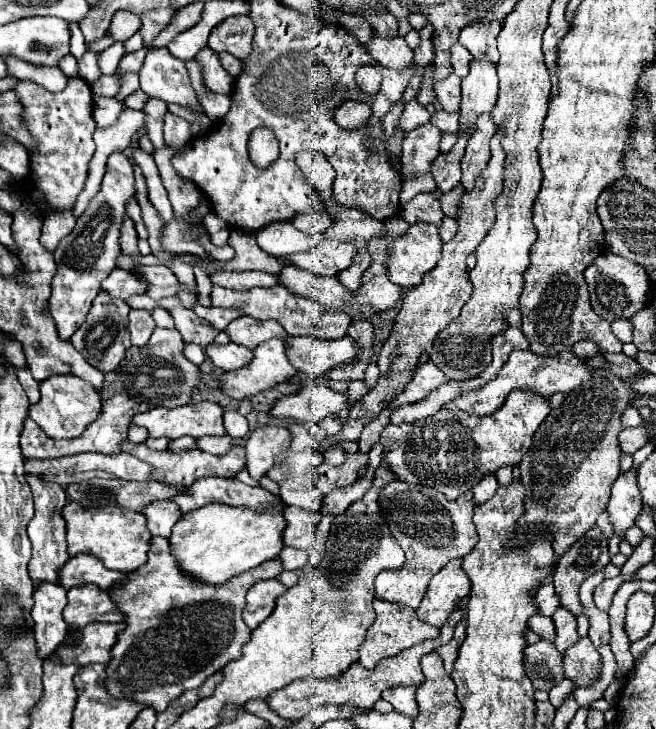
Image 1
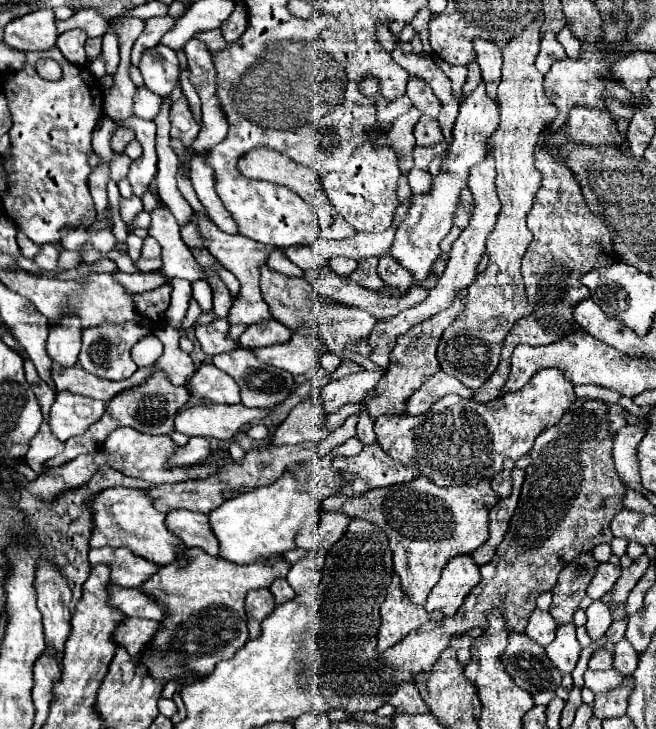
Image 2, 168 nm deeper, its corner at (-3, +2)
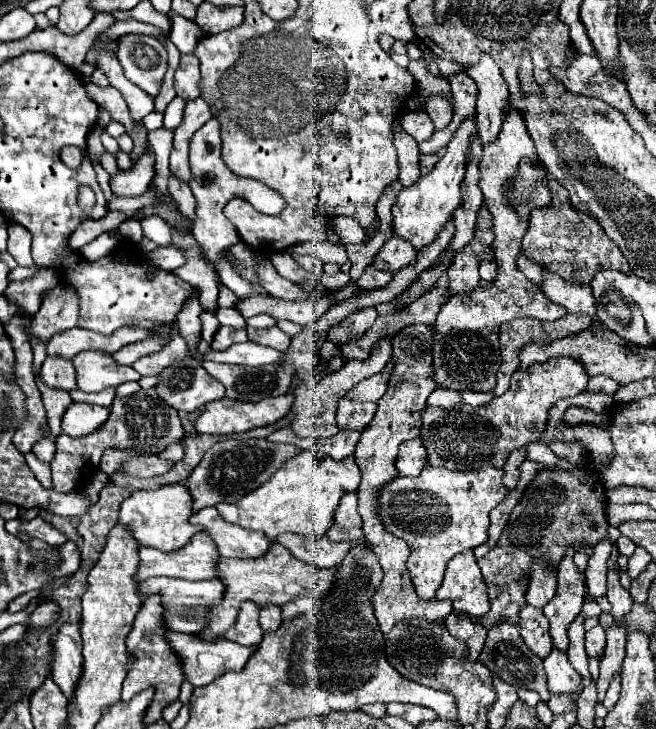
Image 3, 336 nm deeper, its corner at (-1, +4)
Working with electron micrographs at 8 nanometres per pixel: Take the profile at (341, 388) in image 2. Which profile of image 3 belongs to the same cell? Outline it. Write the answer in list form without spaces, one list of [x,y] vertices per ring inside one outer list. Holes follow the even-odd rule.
[[[390,360],[386,364],[386,368],[370,378],[364,378],[362,382],[358,382],[350,394],[346,396],[348,400],[370,400],[370,402],[376,402],[382,398],[382,394],[386,392],[386,384],[388,384],[388,378],[390,378],[390,372],[394,368],[394,362]]]

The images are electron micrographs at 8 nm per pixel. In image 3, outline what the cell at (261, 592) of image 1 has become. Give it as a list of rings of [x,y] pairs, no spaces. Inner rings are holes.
[[[242,602],[236,624],[226,632],[226,638],[238,642],[242,646],[258,646],[262,642],[262,626],[260,626],[260,606],[254,602]]]

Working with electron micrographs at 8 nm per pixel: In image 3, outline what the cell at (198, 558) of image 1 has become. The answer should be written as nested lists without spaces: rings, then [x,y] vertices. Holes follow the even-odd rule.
[[[302,450],[298,456],[284,462],[284,466],[262,486],[246,494],[240,502],[220,502],[216,506],[222,520],[242,526],[250,532],[262,532],[268,540],[276,540],[280,534],[298,534],[304,538],[322,538],[334,522],[334,508],[348,492],[358,490],[360,470],[354,456],[344,460],[332,460],[318,450]]]

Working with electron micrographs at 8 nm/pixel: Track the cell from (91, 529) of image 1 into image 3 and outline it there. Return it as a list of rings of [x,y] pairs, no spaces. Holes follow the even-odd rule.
[[[170,484],[170,486],[162,486],[158,490],[150,490],[150,492],[136,490],[134,494],[130,494],[130,498],[126,498],[122,502],[120,512],[118,512],[118,524],[126,526],[140,546],[158,548],[162,552],[174,552],[174,550],[180,550],[182,546],[186,546],[186,542],[196,532],[202,530],[200,526],[192,526],[188,522],[188,516],[192,514],[190,506],[192,506],[190,494],[188,494],[186,486],[182,486],[182,484]]]

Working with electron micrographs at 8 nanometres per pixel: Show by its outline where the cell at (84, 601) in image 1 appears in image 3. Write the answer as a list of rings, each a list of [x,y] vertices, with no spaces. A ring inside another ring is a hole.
[[[150,578],[138,584],[138,596],[146,600],[148,596],[160,596],[162,608],[164,608],[164,624],[170,630],[196,634],[206,626],[206,610],[210,606],[220,604],[224,586],[220,580],[204,580],[204,582],[188,582],[188,580],[176,580],[176,578]]]

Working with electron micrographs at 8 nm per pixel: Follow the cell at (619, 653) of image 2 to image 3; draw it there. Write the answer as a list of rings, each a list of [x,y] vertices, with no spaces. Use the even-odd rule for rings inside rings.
[[[620,672],[618,674],[614,674],[614,678],[612,678],[612,684],[610,684],[610,688],[608,688],[608,692],[606,692],[606,698],[604,698],[604,706],[606,706],[606,710],[612,710],[612,706],[616,704],[616,700],[618,700],[618,696],[620,696]]]

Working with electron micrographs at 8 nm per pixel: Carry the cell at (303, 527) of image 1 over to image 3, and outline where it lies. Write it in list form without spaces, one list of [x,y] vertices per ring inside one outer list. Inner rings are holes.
[[[346,494],[342,502],[338,504],[338,510],[334,514],[334,524],[326,532],[326,538],[330,542],[342,542],[342,540],[358,540],[362,538],[362,520],[356,510],[358,498],[356,494]]]

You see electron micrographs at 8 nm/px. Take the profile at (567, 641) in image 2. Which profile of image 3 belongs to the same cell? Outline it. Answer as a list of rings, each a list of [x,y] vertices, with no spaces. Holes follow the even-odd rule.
[[[554,650],[544,658],[544,670],[548,676],[548,690],[554,694],[572,694],[580,684],[580,674],[572,668],[566,650]]]

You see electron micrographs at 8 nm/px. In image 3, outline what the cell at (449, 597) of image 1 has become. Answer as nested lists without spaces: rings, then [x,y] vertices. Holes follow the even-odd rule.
[[[462,552],[448,562],[444,582],[436,592],[438,600],[452,600],[454,612],[484,616],[488,612],[488,594],[486,584],[476,564],[474,552]]]

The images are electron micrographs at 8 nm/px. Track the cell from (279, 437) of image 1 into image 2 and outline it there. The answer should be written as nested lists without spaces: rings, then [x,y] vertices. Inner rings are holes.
[[[312,390],[276,428],[270,442],[276,446],[312,442],[318,446],[320,441],[328,436],[324,420],[326,420],[326,410],[322,406],[320,390]]]

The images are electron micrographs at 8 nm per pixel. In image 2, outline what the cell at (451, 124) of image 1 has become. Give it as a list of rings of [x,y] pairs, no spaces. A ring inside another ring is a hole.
[[[412,78],[408,82],[408,88],[406,88],[406,94],[408,98],[412,100],[412,106],[422,110],[424,114],[436,118],[438,112],[440,112],[440,102],[438,98],[432,94],[432,88],[424,82],[424,80],[418,80],[418,78]]]

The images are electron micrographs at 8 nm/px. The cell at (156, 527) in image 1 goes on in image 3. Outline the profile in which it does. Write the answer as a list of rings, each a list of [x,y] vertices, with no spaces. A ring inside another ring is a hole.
[[[202,508],[190,516],[190,522],[202,526],[206,534],[214,540],[220,556],[226,558],[256,558],[262,556],[272,544],[268,538],[262,538],[258,532],[242,530],[236,524],[224,522],[216,508]]]

